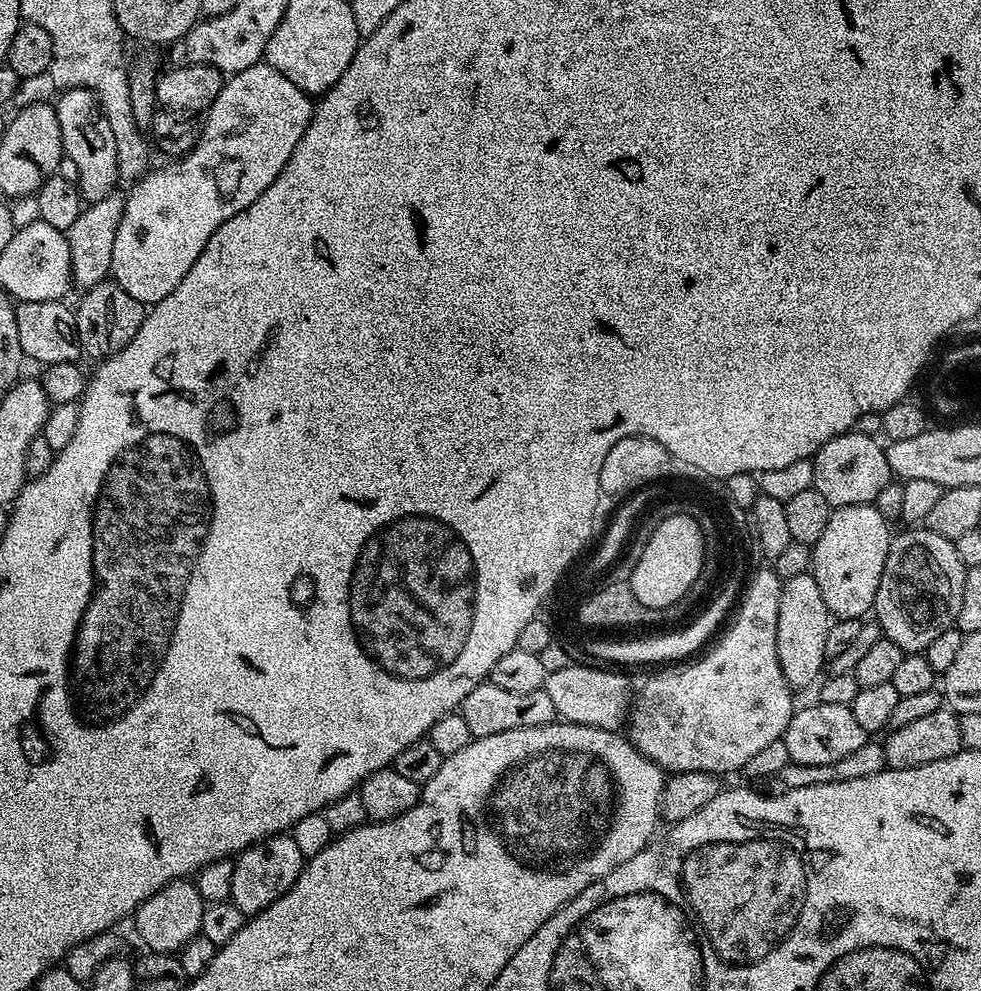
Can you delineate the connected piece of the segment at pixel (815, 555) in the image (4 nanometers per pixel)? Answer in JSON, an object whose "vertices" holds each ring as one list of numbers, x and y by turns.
{"vertices":[[875,504,842,506,832,509,822,538,811,545,810,571,818,582,818,590,822,590,822,602,826,602,836,620,860,620,873,611,888,547,892,545,893,533,888,528,890,521,882,518]]}

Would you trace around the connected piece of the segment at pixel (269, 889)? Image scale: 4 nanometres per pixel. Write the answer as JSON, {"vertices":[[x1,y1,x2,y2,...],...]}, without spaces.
{"vertices":[[290,834,269,836,251,844,246,851,239,853,234,860,234,886,232,887,232,904,242,910,245,917,257,916,264,908,270,906,278,898,282,898,300,877,306,858,302,850,298,850,294,838]]}

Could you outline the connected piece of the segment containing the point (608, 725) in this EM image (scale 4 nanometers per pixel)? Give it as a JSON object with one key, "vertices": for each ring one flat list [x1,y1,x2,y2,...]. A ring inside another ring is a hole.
{"vertices":[[570,662,562,670,548,673,545,691,553,699,557,715,565,722,594,726,595,729,619,731,627,723,632,705,632,689,621,671],[605,668,606,670,602,669]]}

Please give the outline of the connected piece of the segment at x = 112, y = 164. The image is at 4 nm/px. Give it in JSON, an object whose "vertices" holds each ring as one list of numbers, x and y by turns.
{"vertices":[[69,88,59,93,54,107,58,114,58,126,62,130,64,155,78,166,76,183,80,195,91,202,117,191,116,183,122,180,118,146,114,142,114,130,110,130,110,122,106,122,106,114,100,109,96,96,85,88]]}

